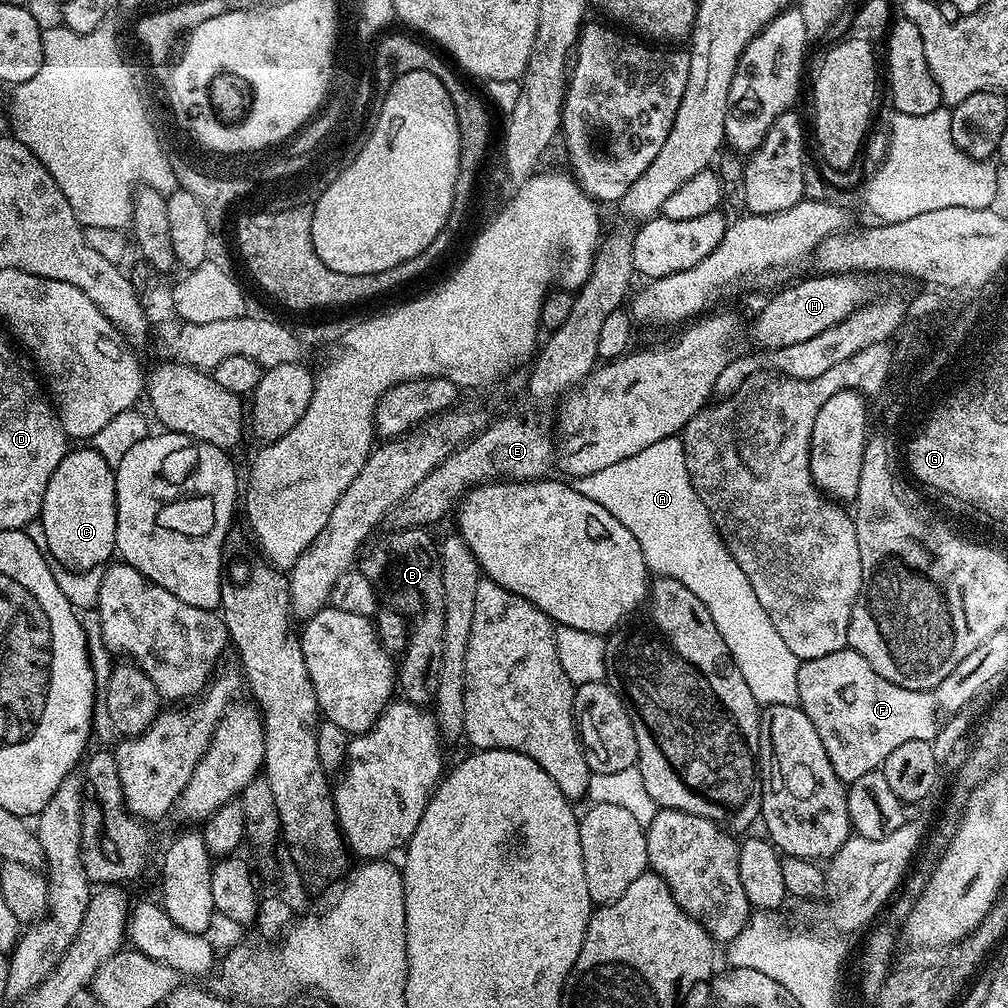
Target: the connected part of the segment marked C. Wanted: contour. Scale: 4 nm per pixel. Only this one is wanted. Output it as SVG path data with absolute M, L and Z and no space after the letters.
M76 446L65 452L62 462L58 462L58 470L46 482L38 519L46 530L49 554L62 565L81 574L107 565L116 552L114 468L91 446Z

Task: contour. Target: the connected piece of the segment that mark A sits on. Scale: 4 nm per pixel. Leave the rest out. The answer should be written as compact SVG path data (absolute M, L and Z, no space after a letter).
M679 435L662 438L662 442L654 442L638 454L606 466L606 470L575 477L574 486L578 494L586 494L590 502L610 510L638 538L649 573L682 582L710 610L726 650L730 650L742 678L746 678L746 686L750 686L750 694L761 706L799 705L798 670L802 661L790 654L790 646L774 630L774 622L762 610L762 602L758 602L758 594L754 594L742 566L728 553L706 502L692 485Z

